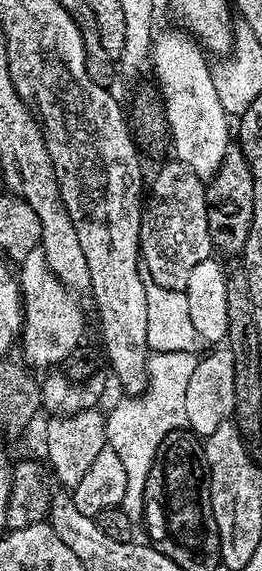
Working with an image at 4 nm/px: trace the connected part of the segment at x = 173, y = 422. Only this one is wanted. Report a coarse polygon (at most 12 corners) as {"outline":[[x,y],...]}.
{"outline":[[153,352],[147,389],[106,415],[108,447],[125,467],[120,509],[143,519],[157,448],[186,427],[199,359]]}

